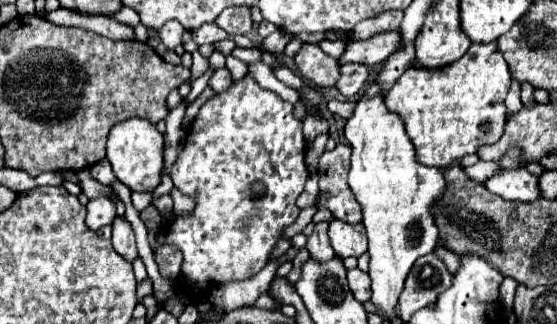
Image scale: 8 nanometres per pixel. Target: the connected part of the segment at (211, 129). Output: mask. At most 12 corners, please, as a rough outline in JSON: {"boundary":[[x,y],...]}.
{"boundary":[[251,76],[171,170],[185,288],[245,280],[299,214],[303,124]]}

